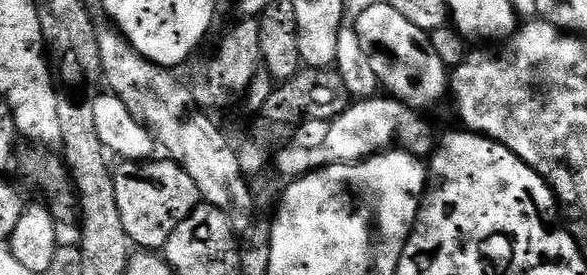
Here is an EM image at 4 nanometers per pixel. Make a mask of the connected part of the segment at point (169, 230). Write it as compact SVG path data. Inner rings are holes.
M148 159L146 161L123 161L120 164L120 169L116 168L114 170L114 179L115 179L115 190L117 191L117 211L121 211L121 224L125 227L125 235L129 235L132 246L138 247L143 251L159 251L164 248L169 239L169 235L173 235L173 231L178 227L183 220L187 218L190 213L201 204L201 198L199 195L199 188L197 183L193 183L193 179L189 179L189 175L185 175L185 171L176 161L170 159Z

